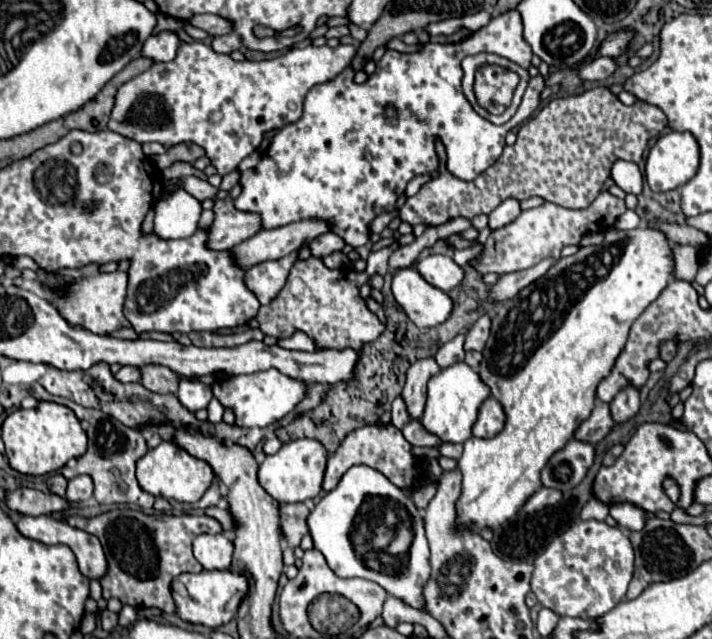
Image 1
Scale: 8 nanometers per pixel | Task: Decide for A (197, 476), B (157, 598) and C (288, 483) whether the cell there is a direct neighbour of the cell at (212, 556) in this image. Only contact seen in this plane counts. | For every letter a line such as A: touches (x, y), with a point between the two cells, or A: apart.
A: apart
B: touches (192, 549)
C: apart

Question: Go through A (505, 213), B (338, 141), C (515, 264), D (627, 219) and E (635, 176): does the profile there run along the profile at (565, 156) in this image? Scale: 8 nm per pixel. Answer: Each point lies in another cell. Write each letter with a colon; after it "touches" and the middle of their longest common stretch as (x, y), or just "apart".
A: touches (502, 202)
B: touches (479, 174)
C: touches (573, 208)
D: apart
E: touches (622, 160)

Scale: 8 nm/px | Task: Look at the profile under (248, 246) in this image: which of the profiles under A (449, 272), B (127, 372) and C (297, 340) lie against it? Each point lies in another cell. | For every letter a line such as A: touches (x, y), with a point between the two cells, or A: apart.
A: apart
B: apart
C: apart

